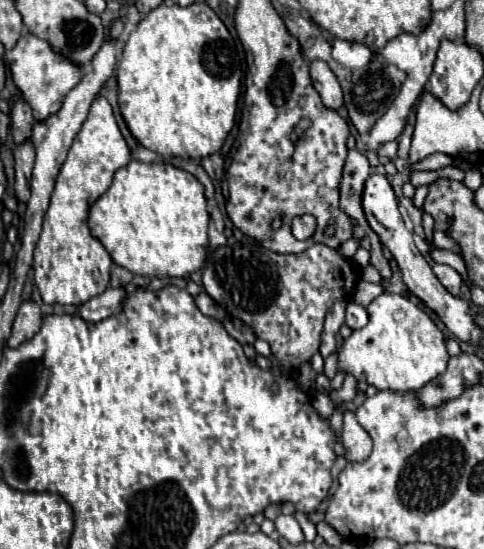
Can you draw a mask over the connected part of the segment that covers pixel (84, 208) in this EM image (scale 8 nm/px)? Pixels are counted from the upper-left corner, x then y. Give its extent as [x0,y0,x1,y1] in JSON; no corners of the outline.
[34,96,130,306]

